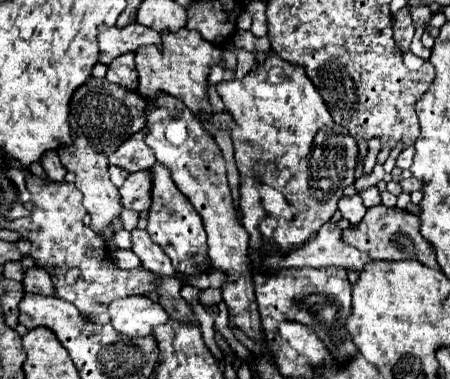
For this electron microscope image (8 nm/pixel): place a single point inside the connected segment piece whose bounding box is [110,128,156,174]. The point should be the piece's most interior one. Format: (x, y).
(134, 155)

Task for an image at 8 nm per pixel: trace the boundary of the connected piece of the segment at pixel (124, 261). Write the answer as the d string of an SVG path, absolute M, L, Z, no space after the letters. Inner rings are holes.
M114 250L110 254L112 262L118 266L118 268L138 268L140 266L140 258L132 252L132 250Z

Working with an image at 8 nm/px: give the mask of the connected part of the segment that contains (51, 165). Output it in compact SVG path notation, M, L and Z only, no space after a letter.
M48 150L48 152L44 152L40 164L42 164L42 168L46 170L46 174L48 174L50 180L56 180L56 182L62 182L62 180L64 180L66 168L62 166L62 162L60 162L56 150Z

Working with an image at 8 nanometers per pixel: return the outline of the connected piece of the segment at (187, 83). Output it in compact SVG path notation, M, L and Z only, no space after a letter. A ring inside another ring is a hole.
M180 28L178 32L166 30L162 34L162 48L156 44L138 48L136 72L138 72L138 92L142 96L156 96L156 92L168 92L180 98L192 112L212 112L208 104L208 72L212 66L220 64L222 50L208 44L196 30Z

